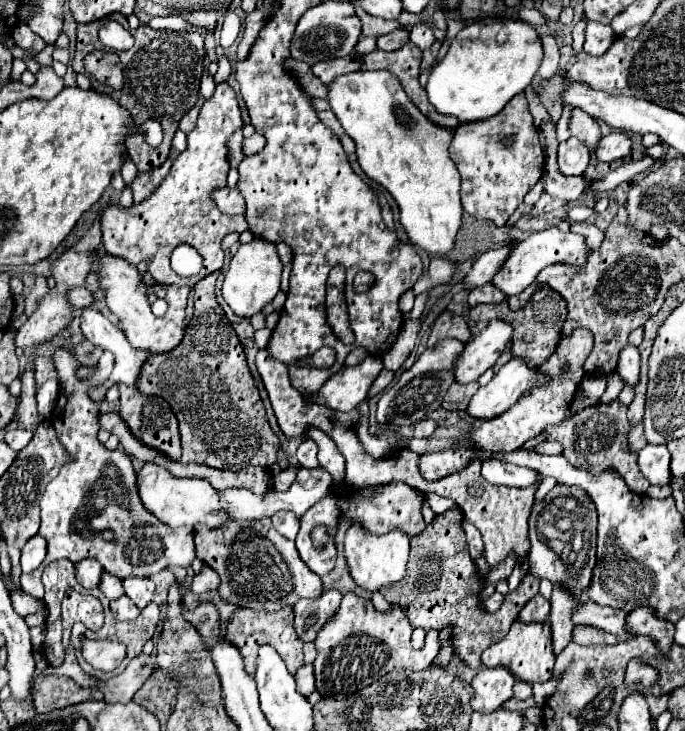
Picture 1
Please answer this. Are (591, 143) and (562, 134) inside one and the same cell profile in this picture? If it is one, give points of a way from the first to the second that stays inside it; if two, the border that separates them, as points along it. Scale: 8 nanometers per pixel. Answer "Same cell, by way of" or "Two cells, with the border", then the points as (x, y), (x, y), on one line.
Two cells, with the border (571, 137), (571, 132), (569, 132), (569, 120), (571, 120), (573, 108), (576, 107)

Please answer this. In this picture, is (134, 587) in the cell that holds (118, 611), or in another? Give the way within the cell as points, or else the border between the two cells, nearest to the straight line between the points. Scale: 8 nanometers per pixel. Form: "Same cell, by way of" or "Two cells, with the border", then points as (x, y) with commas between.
Two cells, with the border (125, 595), (127, 595), (130, 599), (133, 599), (133, 602), (140, 609), (142, 609)

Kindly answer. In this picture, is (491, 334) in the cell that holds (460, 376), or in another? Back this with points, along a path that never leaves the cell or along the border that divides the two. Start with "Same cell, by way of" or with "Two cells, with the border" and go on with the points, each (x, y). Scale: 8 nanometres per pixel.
Same cell, by way of (460, 373)

